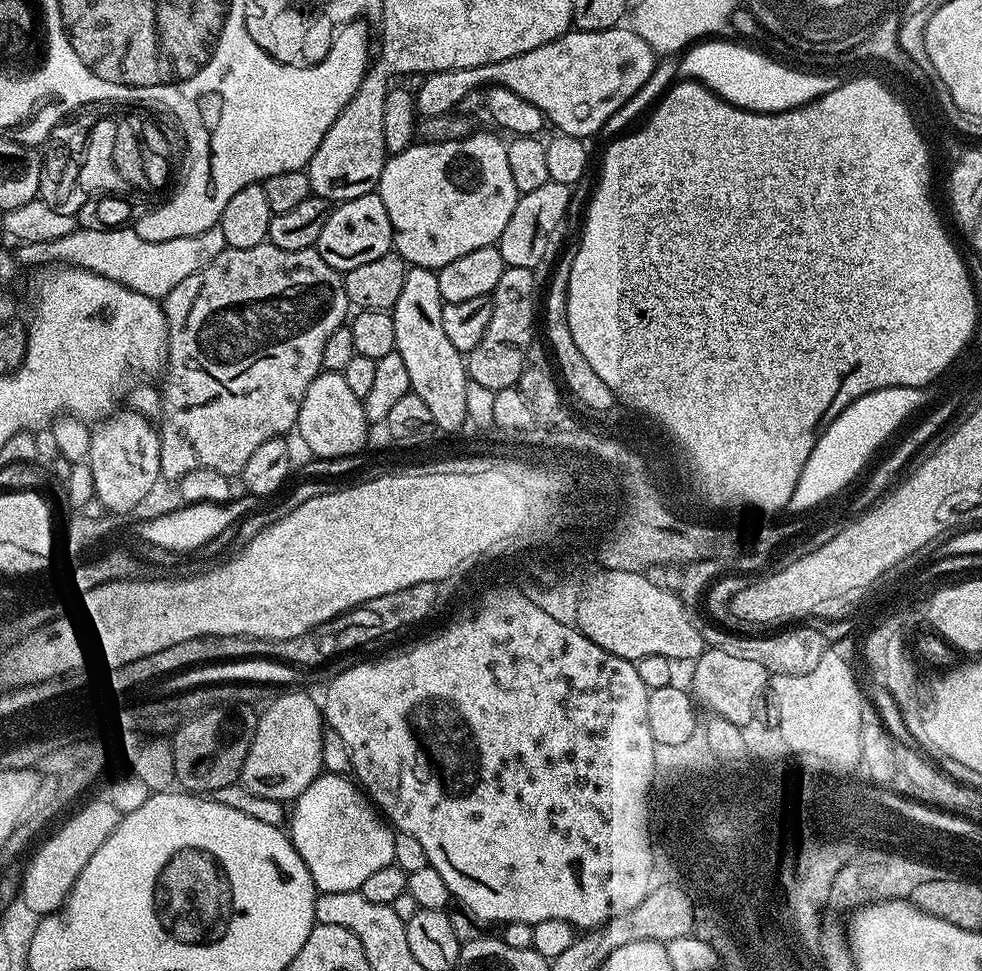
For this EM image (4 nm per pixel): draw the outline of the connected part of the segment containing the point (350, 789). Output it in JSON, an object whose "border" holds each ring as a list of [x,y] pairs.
{"border":[[[324,772],[314,782],[310,782],[310,786],[306,786],[306,790],[302,790],[302,794],[296,797],[290,808],[290,824],[292,820],[292,828],[290,827],[290,835],[292,844],[298,850],[298,854],[302,858],[302,862],[306,862],[306,870],[310,870],[310,878],[314,878],[317,893],[321,892],[354,892],[361,886],[362,882],[366,882],[366,878],[371,878],[378,870],[382,870],[382,866],[393,863],[394,861],[394,832],[391,827],[382,819],[381,813],[377,811],[367,795],[351,779],[348,781],[347,775],[339,772]]]}

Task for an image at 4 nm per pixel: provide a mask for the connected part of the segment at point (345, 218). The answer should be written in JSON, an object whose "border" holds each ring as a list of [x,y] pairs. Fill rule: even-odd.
{"border":[[[371,192],[362,194],[362,198],[337,203],[329,211],[326,226],[322,226],[322,234],[318,234],[314,247],[316,253],[341,274],[354,270],[354,266],[374,262],[374,258],[382,258],[382,254],[393,251],[390,214],[386,214],[386,206],[382,206],[380,195]]]}

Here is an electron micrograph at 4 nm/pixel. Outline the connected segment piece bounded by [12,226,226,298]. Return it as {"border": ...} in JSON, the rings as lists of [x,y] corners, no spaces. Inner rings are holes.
{"border":[[[78,226],[73,232],[66,234],[66,238],[54,238],[50,242],[17,243],[13,247],[16,249],[12,252],[12,260],[24,268],[30,267],[31,264],[47,266],[53,262],[73,264],[75,268],[85,268],[94,274],[102,274],[102,278],[110,278],[130,290],[138,290],[138,294],[163,298],[170,294],[170,290],[174,290],[174,286],[178,286],[178,282],[182,282],[184,279],[190,278],[190,274],[198,274],[206,266],[210,266],[210,262],[214,262],[214,258],[218,258],[218,254],[222,254],[225,246],[222,230],[218,226],[206,230],[202,234],[194,234],[186,238],[170,238],[170,242],[146,242],[146,238],[138,238],[136,229],[132,226],[112,228]]]}

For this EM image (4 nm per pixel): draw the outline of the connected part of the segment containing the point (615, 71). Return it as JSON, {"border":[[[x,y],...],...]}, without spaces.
{"border":[[[617,26],[597,32],[581,32],[569,30],[564,32],[554,42],[546,42],[546,46],[538,46],[534,50],[526,50],[526,54],[518,54],[509,60],[502,62],[490,62],[486,66],[474,66],[473,68],[459,68],[458,70],[442,70],[430,72],[423,77],[420,89],[415,89],[416,110],[421,117],[446,115],[456,110],[462,98],[470,93],[470,90],[480,90],[485,86],[499,86],[506,90],[514,90],[518,98],[526,98],[526,102],[534,102],[538,110],[542,110],[545,121],[556,127],[557,133],[566,136],[578,136],[589,138],[595,132],[599,133],[604,123],[650,78],[650,74],[656,68],[658,56],[651,46],[642,42],[638,34],[634,34],[631,27]]]}

